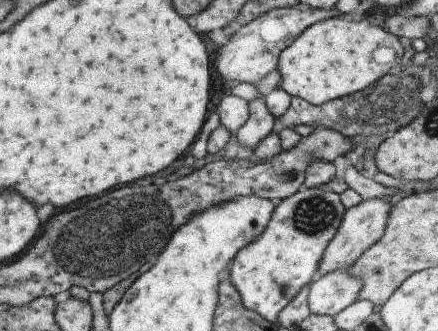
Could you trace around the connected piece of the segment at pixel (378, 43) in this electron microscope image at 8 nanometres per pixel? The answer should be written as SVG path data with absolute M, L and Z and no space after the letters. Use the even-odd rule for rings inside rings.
M340 17L318 21L309 30L304 31L281 55L280 87L290 96L306 99L313 106L353 95L373 86L385 74L396 70L405 44L366 17L360 21L340 21ZM377 47L394 51L396 57L393 64L379 65L372 59L372 51Z

